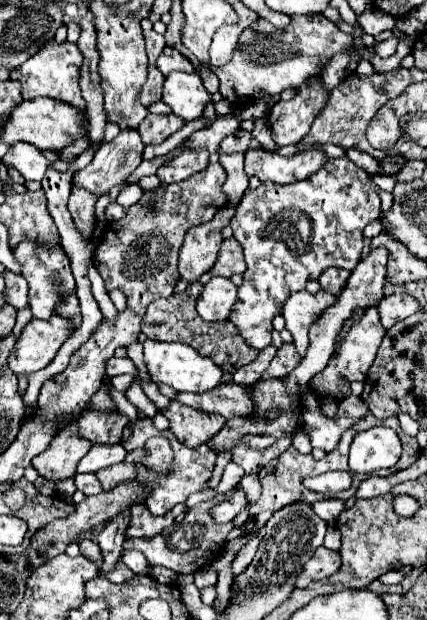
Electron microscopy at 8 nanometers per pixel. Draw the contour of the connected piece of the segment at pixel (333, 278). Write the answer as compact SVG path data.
M328 268L328 270L324 270L324 274L318 278L318 282L320 282L322 290L338 296L338 294L344 290L344 284L346 284L348 276L350 276L350 272L344 272L344 270L340 270L340 268Z

